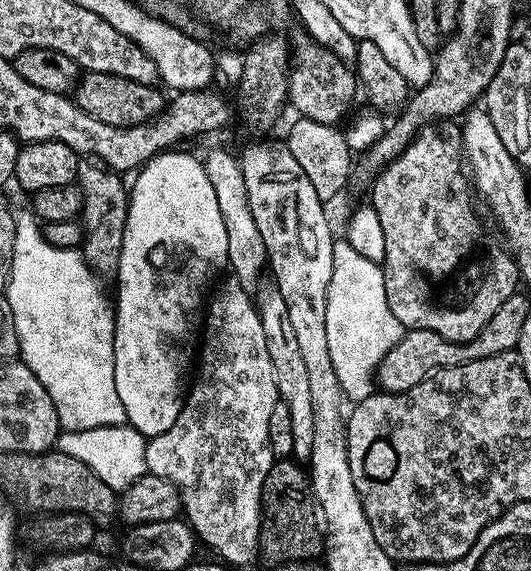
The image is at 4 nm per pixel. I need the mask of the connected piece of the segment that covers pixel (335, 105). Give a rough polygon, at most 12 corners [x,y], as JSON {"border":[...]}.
{"border":[[308,39],[291,54],[287,100],[339,126],[358,93],[349,62]]}

